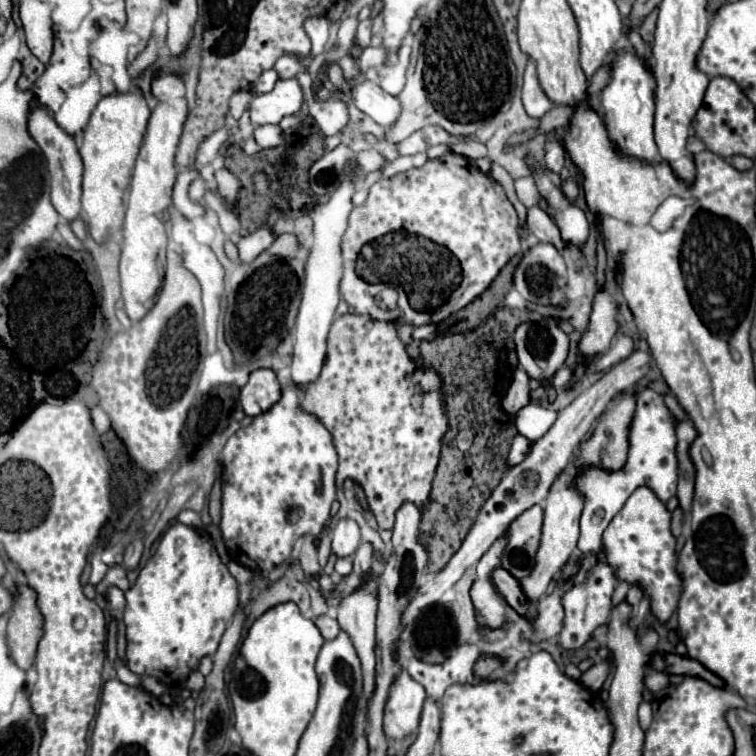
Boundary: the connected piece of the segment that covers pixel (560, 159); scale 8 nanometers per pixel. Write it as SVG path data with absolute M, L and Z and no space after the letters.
M547 133L547 145L545 145L545 167L553 173L559 173L565 165L565 149L563 145L555 139L553 133Z

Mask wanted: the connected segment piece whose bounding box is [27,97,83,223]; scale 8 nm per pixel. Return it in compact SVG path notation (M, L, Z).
M37 97L29 103L29 119L27 127L31 137L37 141L39 149L43 151L47 159L47 169L51 177L51 203L57 209L57 213L69 223L81 215L81 175L83 175L83 163L77 151L77 141L69 133L65 133L53 119L53 115L37 101Z

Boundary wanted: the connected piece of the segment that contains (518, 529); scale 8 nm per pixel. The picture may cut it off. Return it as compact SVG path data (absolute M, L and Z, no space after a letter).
M539 505L521 513L507 529L507 547L503 549L501 567L521 579L531 571L531 563L535 563L535 551L539 547L543 511Z

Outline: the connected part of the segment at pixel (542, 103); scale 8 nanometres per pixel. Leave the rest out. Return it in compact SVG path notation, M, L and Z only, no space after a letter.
M529 59L527 67L525 67L525 75L523 75L523 105L525 105L525 111L537 119L541 119L553 107L553 103L547 99L547 95L543 93L541 85L537 81L537 71L535 71L533 59Z

